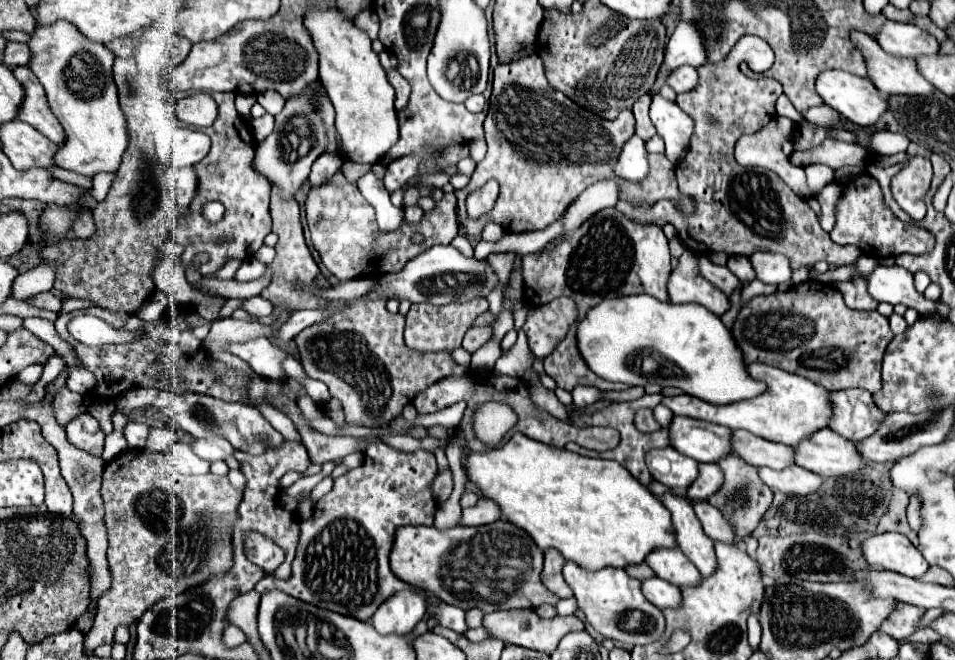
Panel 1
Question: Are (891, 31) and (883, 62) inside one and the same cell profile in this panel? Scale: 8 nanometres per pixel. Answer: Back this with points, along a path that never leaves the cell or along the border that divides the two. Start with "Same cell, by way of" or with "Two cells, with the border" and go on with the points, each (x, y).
Two cells, with the border (874, 36), (875, 41), (877, 41), (877, 43), (879, 43), (879, 45), (887, 53), (915, 60)

